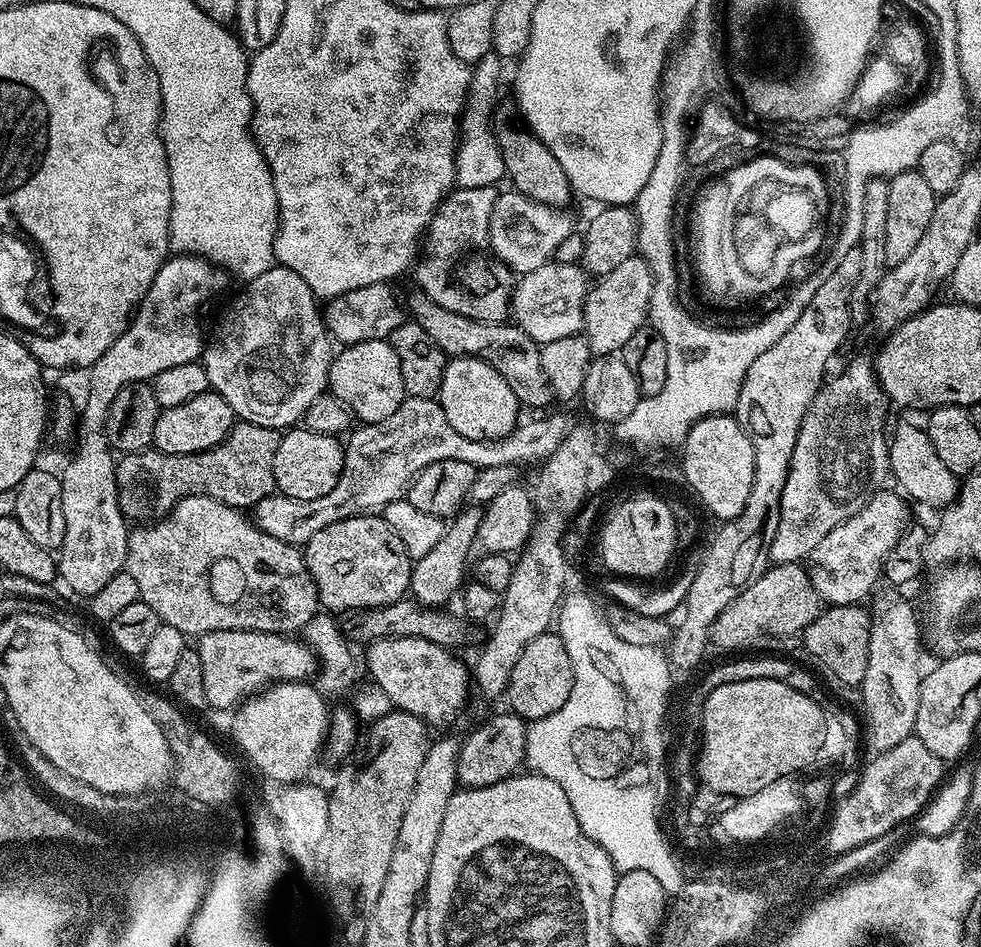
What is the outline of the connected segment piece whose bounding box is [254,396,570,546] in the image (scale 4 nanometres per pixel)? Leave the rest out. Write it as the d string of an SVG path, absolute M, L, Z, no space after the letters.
M408 396L402 402L402 406L398 406L398 410L394 410L394 414L390 414L390 418L377 424L364 424L360 426L360 429L357 427L347 437L349 440L346 440L342 474L334 485L334 490L330 490L330 494L322 494L322 498L310 498L309 500L290 498L279 494L267 496L255 506L254 523L266 534L270 534L270 538L278 538L287 544L303 546L308 543L310 538L314 538L314 534L318 534L318 530L326 530L326 526L334 526L334 522L342 522L346 518L355 516L380 516L386 510L386 506L390 506L390 502L405 499L408 487L412 485L412 479L422 469L434 462L446 462L447 460L470 462L470 466L474 466L478 470L490 466L510 466L511 464L524 466L527 460L543 462L550 459L554 452L562 446L562 442L568 437L569 427L570 421L564 416L544 416L541 420L528 420L525 424L524 421L517 423L514 431L497 440L462 438L462 434L458 434L458 430L454 430L454 426L450 426L450 422L446 422L446 414L442 410L439 399L427 400L426 398Z

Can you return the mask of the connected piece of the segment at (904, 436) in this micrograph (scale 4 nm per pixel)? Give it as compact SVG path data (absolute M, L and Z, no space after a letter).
M900 424L894 428L891 429L888 441L888 467L891 479L900 483L899 491L909 501L917 500L928 508L936 508L935 510L947 508L956 498L958 478L950 470L946 470L942 458L934 454L934 446L927 431L916 424Z

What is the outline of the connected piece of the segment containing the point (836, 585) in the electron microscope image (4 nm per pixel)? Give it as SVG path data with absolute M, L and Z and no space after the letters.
M877 490L858 514L846 518L842 526L834 526L808 555L809 580L825 605L860 604L873 595L872 587L881 583L886 558L910 524L905 497L896 490L884 491Z

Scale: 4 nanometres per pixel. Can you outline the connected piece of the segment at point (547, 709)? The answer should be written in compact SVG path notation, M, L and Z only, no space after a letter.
M549 630L538 634L538 638L534 638L522 654L518 654L518 662L514 662L514 670L510 670L506 701L512 707L509 709L525 722L541 720L546 718L546 714L554 714L554 710L562 710L562 706L566 706L570 686L574 686L574 666L570 666L570 654L566 654L560 635Z

